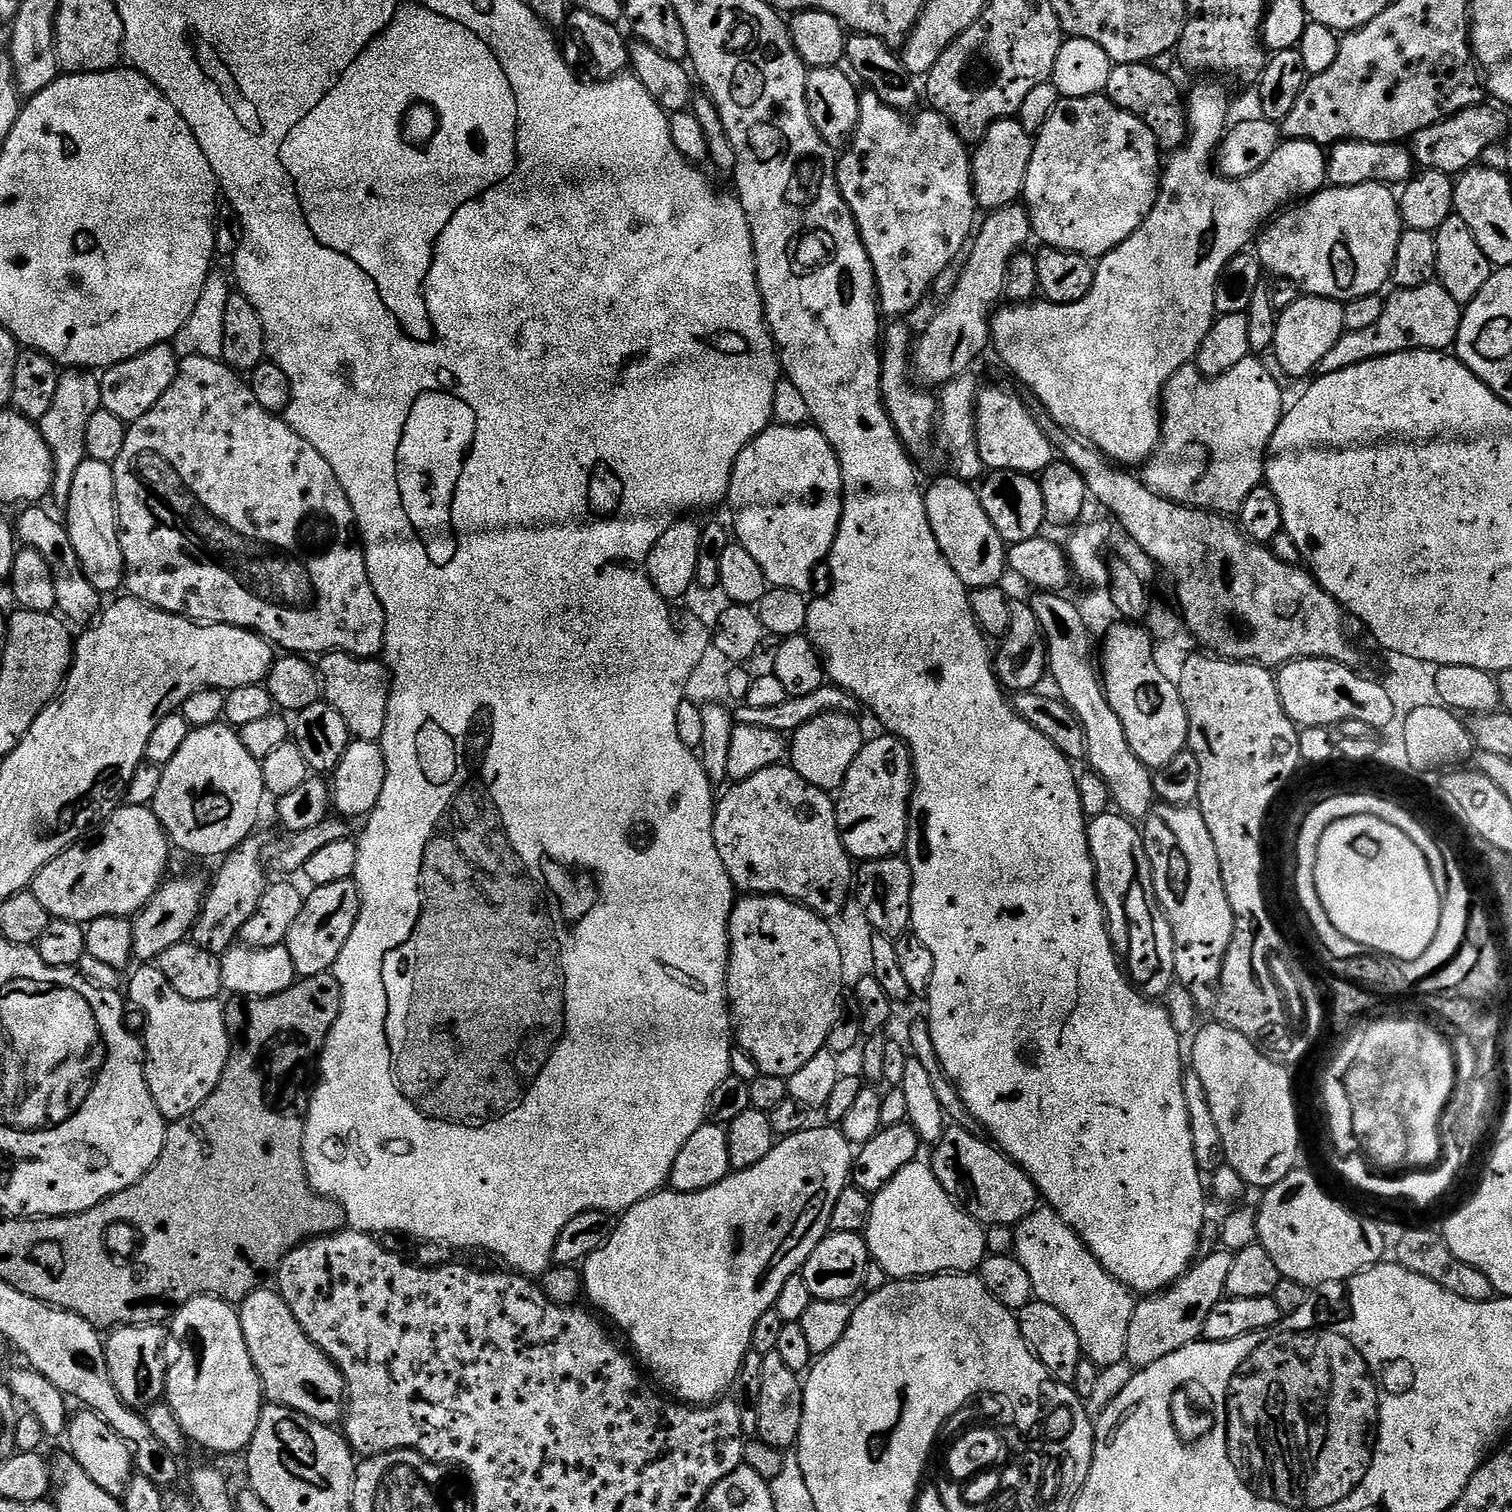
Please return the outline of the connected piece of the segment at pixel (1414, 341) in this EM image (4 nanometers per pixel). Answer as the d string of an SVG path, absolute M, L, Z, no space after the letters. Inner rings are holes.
M1439 282L1414 286L1413 288L1396 288L1393 293L1392 297L1389 295L1385 299L1384 309L1378 322L1373 322L1369 328L1363 330L1345 332L1343 336L1338 338L1338 342L1334 342L1334 347L1324 355L1322 362L1318 362L1316 376L1334 374L1338 370L1346 370L1350 366L1358 366L1362 362L1370 362L1374 358L1382 358L1390 354L1417 352L1418 350L1442 352L1455 345L1456 335L1460 329L1462 306L1458 302L1454 302L1454 298L1450 298L1450 294L1446 294L1446 290Z

